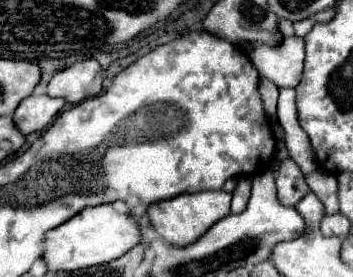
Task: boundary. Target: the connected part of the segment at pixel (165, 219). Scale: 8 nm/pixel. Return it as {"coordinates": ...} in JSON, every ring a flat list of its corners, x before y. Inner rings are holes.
{"coordinates":[[195,192,195,194,181,194,179,198,171,198,165,202,155,202,149,206,149,222,155,226,155,232,177,248,185,248,197,242,219,218,225,218,231,208,231,194,221,192]]}

